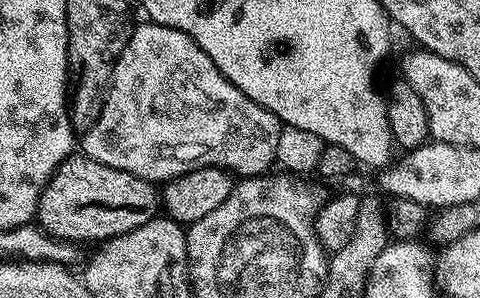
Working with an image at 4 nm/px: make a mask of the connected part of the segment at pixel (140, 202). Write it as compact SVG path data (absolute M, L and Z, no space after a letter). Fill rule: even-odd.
M73 154L67 156L49 178L40 195L34 220L44 232L60 242L103 242L111 236L146 226L146 222L158 215L161 204L153 181L138 178L138 174L130 174L126 170L114 170L114 166L106 166L89 156Z

